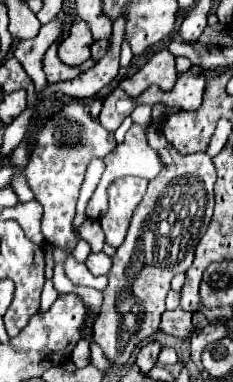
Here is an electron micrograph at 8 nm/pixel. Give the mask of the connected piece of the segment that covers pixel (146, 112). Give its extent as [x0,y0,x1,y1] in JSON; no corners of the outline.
[132,106,152,126]

